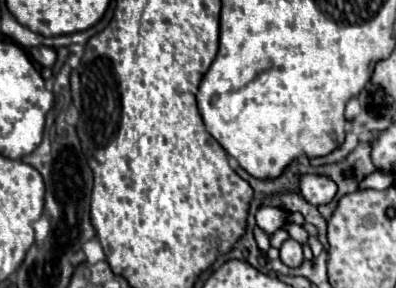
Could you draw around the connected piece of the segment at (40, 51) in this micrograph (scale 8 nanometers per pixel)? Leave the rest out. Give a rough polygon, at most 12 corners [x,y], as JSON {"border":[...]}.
{"border":[[44,45],[32,47],[30,55],[42,67],[52,67],[56,51]]}

